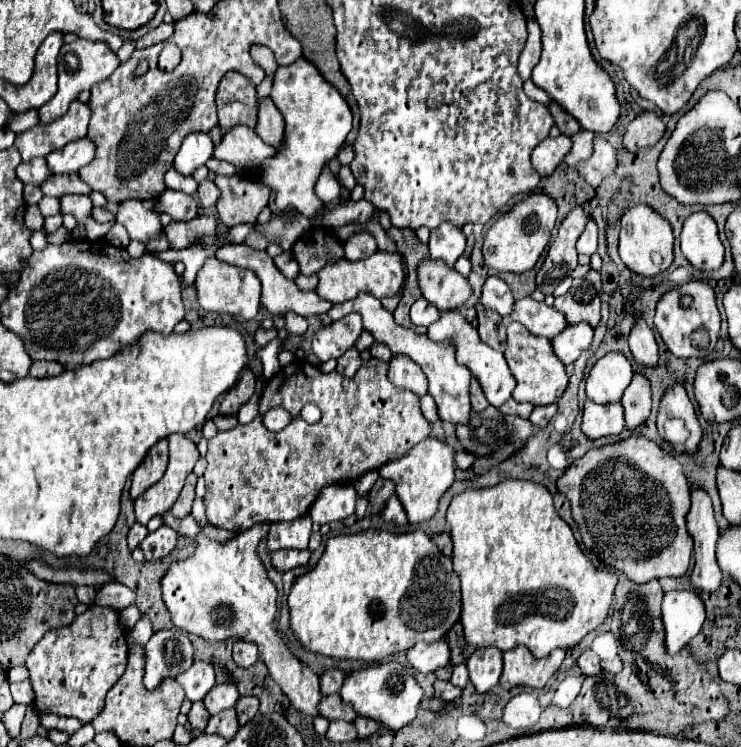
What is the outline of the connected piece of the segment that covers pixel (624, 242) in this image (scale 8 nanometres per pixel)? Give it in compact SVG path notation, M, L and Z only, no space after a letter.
M631 206L621 216L621 236L619 236L619 256L623 264L645 278L653 278L665 272L673 262L673 232L667 220L657 216L651 206Z

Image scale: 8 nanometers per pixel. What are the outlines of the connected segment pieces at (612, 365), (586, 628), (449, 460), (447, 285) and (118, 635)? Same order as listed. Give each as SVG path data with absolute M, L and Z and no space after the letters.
M609 352L591 368L587 378L587 398L599 406L621 402L631 378L631 362L621 352Z
M505 480L499 482L491 488L479 488L479 490L467 490L459 496L455 496L447 508L447 526L449 526L449 534L453 540L453 566L455 566L455 574L459 574L461 580L461 602L463 602L463 610L461 610L461 626L463 626L463 638L465 642L477 646L477 648L487 648L487 646L495 646L501 652L513 650L515 646L525 646L529 648L529 652L535 658L545 658L551 650L555 648L573 648L585 634L597 630L611 606L613 600L613 590L617 586L617 576L605 570L595 568L595 564L581 552L577 540L573 538L573 532L569 528L569 524L565 520L559 518L559 514L553 508L553 500L549 490L543 484L533 484L527 480Z
M425 438L417 446L413 446L403 458L389 462L379 470L379 476L383 480L395 482L395 494L399 502L403 502L403 508L407 512L407 518L411 524L423 524L427 522L435 510L439 498L445 494L445 490L455 480L455 462L453 462L453 448L449 448L445 442L437 438Z
M429 258L421 262L417 274L423 298L427 298L427 302L431 302L441 314L447 310L463 308L465 302L471 298L469 282L439 260L433 262Z
M95 604L77 616L71 626L47 632L27 658L37 710L41 714L73 716L83 724L91 722L101 712L107 690L121 678L127 666L125 638L117 622L117 612Z

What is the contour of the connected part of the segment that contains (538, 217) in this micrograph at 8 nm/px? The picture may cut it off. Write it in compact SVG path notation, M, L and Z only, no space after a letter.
M531 194L525 200L521 200L517 206L513 206L511 212L503 214L485 234L485 242L483 242L485 266L497 272L513 272L513 274L525 274L531 268L535 268L539 256L549 244L555 218L557 218L557 206L549 196Z

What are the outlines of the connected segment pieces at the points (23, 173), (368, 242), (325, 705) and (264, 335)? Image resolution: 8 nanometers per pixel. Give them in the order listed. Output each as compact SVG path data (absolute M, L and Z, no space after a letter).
M35 158L31 162L21 162L15 172L17 172L17 178L23 184L33 184L33 186L39 186L43 180L49 178L49 168L45 164L45 158Z
M361 232L361 234L353 234L347 242L345 242L345 258L347 260L361 260L371 256L377 250L377 242L369 232Z
M333 694L333 696L323 696L321 704L319 704L319 712L323 718L327 718L329 722L335 722L335 720L347 720L347 722L353 722L357 718L355 710L351 710L351 706L347 706L339 694Z
M259 328L257 334L255 334L255 344L257 344L259 348L263 348L263 346L267 346L271 340L275 340L275 338L277 338L277 332L275 332L275 330L263 330L263 328Z

